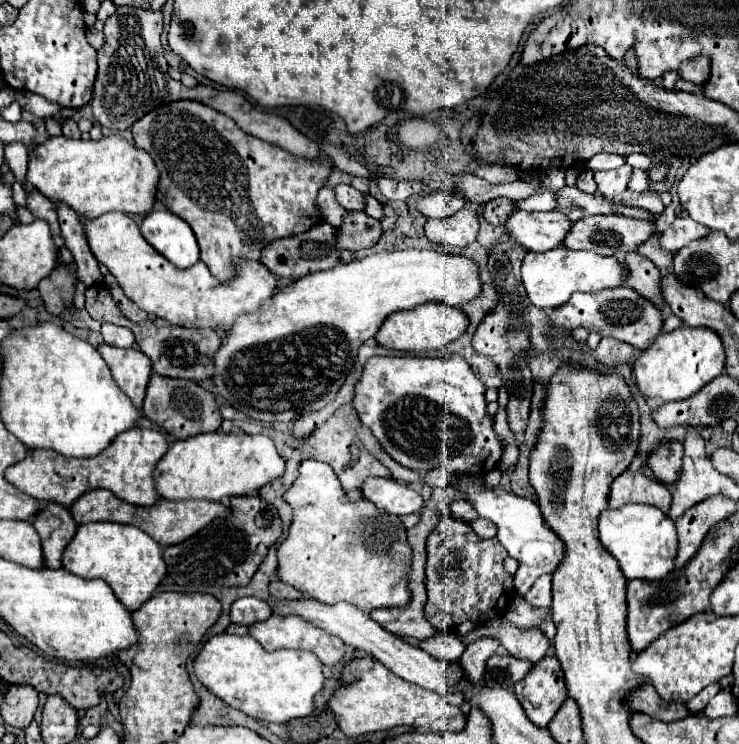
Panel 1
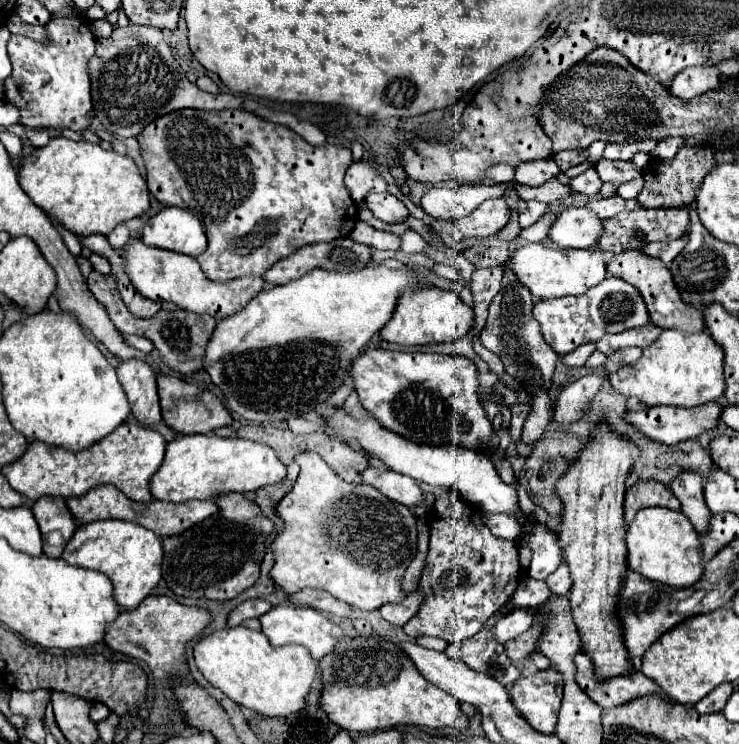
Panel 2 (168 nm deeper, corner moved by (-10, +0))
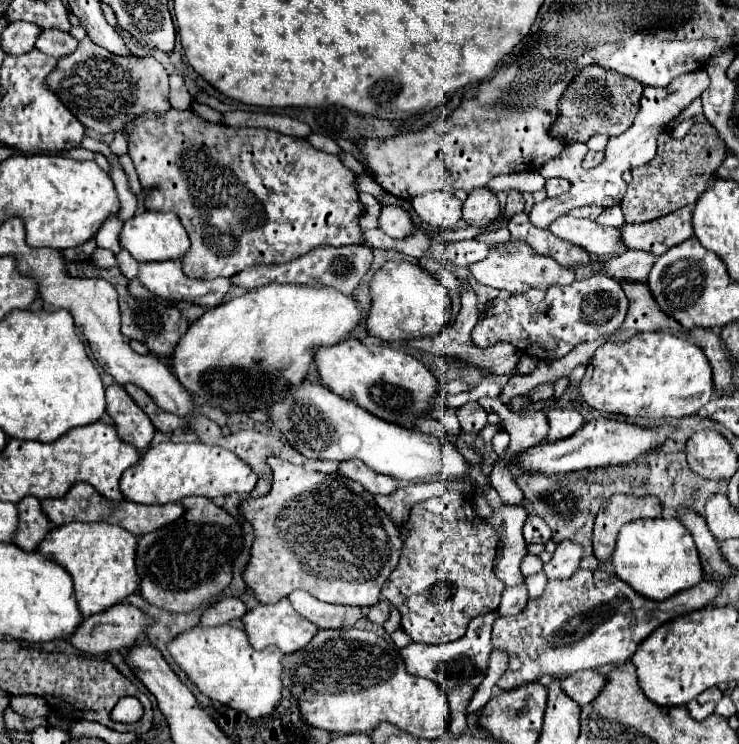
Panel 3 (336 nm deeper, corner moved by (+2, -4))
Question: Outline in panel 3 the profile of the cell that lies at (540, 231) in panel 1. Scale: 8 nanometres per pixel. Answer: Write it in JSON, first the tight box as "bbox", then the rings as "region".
{"bbox":[548,216,626,256],"region":[[[562,216],[554,220],[548,230],[566,242],[582,246],[592,256],[618,256],[626,250],[626,246],[620,242],[618,228],[602,226],[588,218]]]}

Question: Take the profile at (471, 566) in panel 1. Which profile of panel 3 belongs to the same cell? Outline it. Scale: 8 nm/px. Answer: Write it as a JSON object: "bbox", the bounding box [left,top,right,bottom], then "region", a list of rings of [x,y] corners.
{"bbox":[382,490,504,644],"region":[[[456,490],[428,498],[412,508],[410,520],[400,528],[404,548],[398,568],[384,584],[382,596],[398,606],[402,630],[422,644],[446,644],[464,636],[474,616],[494,612],[504,582],[494,574],[498,534],[474,510],[472,502]]]}

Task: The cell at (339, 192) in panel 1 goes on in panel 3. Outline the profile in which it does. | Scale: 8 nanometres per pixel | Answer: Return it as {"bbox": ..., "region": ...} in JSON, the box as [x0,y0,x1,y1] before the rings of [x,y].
{"bbox":[378,204,412,238],"region":[[[384,204],[380,208],[378,228],[384,230],[392,238],[406,238],[406,236],[410,236],[412,220],[410,220],[410,214],[404,208],[392,206],[392,204]]]}

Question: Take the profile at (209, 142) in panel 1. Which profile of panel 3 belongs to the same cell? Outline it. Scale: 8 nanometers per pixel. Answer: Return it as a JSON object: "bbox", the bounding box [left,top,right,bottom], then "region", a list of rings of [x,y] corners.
{"bbox":[126,108,362,278],"region":[[[174,108],[166,114],[148,112],[138,116],[126,126],[126,136],[128,154],[146,192],[146,208],[178,214],[190,236],[192,246],[182,258],[188,278],[230,278],[250,266],[290,262],[316,246],[362,242],[362,230],[358,226],[362,206],[352,186],[354,172],[338,156],[316,150],[308,140],[266,128],[214,124],[196,116],[192,110]]]}

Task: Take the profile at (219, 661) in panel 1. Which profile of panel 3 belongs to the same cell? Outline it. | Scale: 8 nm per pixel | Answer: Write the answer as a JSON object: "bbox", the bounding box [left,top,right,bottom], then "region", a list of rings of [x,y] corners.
{"bbox":[168,624,282,718],"region":[[[228,624],[220,628],[196,626],[176,636],[168,644],[168,650],[202,694],[244,712],[248,718],[270,716],[282,700],[282,650],[272,646],[260,652],[254,650],[246,632],[240,628],[232,628]]]}

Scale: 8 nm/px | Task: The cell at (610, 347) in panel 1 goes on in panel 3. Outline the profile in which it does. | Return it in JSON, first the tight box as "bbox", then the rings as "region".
{"bbox":[546,408,584,442],"region":[[[548,408],[546,416],[548,416],[548,424],[550,424],[546,442],[556,442],[560,438],[572,436],[584,424],[584,416],[578,410]]]}

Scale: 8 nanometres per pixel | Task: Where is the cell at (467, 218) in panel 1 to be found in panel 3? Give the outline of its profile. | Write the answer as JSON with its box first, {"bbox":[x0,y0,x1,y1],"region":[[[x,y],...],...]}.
{"bbox":[462,188,500,228],"region":[[[488,188],[472,190],[464,202],[462,208],[462,218],[476,228],[486,228],[492,222],[496,222],[500,216],[500,204]]]}

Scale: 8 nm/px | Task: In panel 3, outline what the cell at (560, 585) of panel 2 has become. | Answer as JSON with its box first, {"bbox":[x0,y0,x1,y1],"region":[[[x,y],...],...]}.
{"bbox":[544,540,582,580],"region":[[[564,540],[558,544],[556,552],[552,554],[550,562],[544,564],[544,572],[548,576],[548,580],[566,580],[570,578],[582,560],[582,546],[572,542],[572,540]]]}

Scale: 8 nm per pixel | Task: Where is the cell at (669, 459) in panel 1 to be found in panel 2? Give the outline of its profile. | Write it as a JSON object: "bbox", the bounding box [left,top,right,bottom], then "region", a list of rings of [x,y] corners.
{"bbox":[670,474,712,534],"region":[[[682,474],[680,478],[674,478],[670,488],[682,504],[680,510],[694,524],[696,532],[706,534],[712,512],[708,510],[704,500],[704,480],[700,480],[700,474]]]}

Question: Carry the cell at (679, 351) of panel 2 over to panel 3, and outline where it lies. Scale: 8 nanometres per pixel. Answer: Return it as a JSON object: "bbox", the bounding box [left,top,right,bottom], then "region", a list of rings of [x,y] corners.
{"bbox":[580,332,714,420],"region":[[[640,332],[626,344],[602,344],[596,350],[580,382],[580,394],[584,396],[590,408],[606,414],[622,414],[624,418],[650,418],[650,420],[684,418],[696,414],[702,406],[706,406],[712,400],[712,392],[714,392],[712,368],[704,358],[704,352],[696,344],[666,332]]]}

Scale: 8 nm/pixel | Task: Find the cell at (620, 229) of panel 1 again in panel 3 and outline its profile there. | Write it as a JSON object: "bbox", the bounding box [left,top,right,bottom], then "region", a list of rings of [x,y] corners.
{"bbox":[620,206,694,256],"region":[[[688,206],[650,222],[624,224],[620,228],[620,240],[628,248],[640,248],[660,256],[668,248],[688,240],[694,234],[690,218],[692,218],[692,208]]]}

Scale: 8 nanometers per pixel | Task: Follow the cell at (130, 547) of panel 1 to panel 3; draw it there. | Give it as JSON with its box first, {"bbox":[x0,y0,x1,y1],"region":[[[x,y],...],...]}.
{"bbox":[38,522,140,618],"region":[[[70,522],[56,526],[38,546],[38,552],[58,562],[74,580],[76,598],[84,618],[100,614],[126,600],[140,588],[140,576],[136,572],[136,536],[114,524],[82,524]]]}

